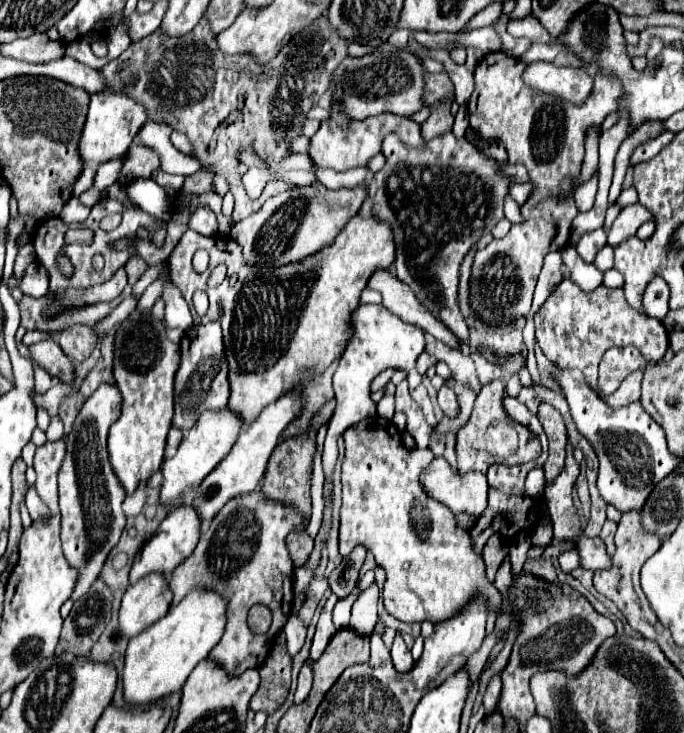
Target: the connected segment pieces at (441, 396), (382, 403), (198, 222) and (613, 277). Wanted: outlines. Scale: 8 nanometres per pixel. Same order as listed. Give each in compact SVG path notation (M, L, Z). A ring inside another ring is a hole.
M442 386L440 392L438 392L438 404L440 404L440 408L444 410L446 416L454 416L456 414L456 408L458 408L454 390L448 388L448 386Z
M385 394L383 398L376 404L378 416L391 420L395 414L394 396Z
M198 208L192 214L188 226L202 236L216 236L218 234L218 220L210 208Z
M608 270L604 272L604 284L608 288L624 288L624 276L616 270Z

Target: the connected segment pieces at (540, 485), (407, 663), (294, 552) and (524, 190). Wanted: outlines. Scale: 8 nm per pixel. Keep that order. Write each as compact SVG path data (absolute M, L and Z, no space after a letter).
M532 468L528 472L528 478L526 478L526 492L528 492L528 496L530 498L540 498L544 488L546 488L544 470L542 468Z
M396 636L394 646L392 646L392 662L394 662L394 668L398 672L408 672L414 666L410 650L406 648L406 644L404 644L404 640L400 636Z
M306 532L302 534L292 534L288 538L288 550L290 550L290 556L294 560L294 564L306 564L308 558L310 558L310 552L314 548L314 542L310 540L310 536Z
M512 184L510 186L510 196L522 206L522 202L532 196L532 184Z

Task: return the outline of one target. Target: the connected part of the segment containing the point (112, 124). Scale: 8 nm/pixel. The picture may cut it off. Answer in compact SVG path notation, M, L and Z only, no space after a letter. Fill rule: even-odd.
M102 92L102 94L92 94L90 98L90 108L88 108L88 118L84 124L84 132L80 138L80 156L84 162L108 162L112 158L120 158L128 152L132 140L140 132L140 128L146 124L148 114L144 106L140 106L136 100L128 98L126 94L120 92Z

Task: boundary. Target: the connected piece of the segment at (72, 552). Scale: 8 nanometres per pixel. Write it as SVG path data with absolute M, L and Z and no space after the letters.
M114 384L100 386L80 408L70 434L66 436L66 456L58 474L58 490L60 490L60 510L62 510L62 550L76 570L80 570L80 580L74 588L72 600L76 602L80 596L88 592L92 582L98 578L110 550L118 544L120 534L124 530L126 518L122 512L122 500L126 496L120 482L116 482L116 474L112 474L112 466L108 462L108 428L120 418L122 398Z

